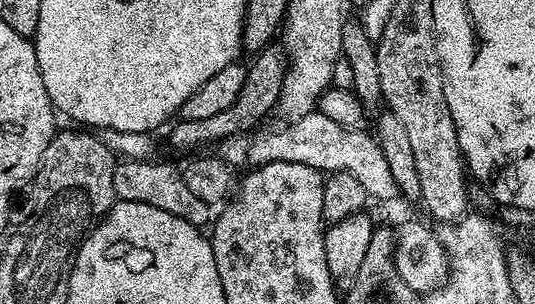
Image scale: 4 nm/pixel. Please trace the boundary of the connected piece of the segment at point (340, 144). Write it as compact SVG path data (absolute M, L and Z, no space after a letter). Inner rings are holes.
M313 111L301 117L289 120L288 125L276 125L273 129L261 128L251 135L241 135L238 137L227 137L225 141L219 142L218 153L223 157L227 165L239 167L248 164L248 167L265 165L271 161L293 161L294 163L306 163L310 167L320 170L327 175L329 173L349 173L366 187L369 198L375 201L388 201L393 196L397 196L398 190L394 183L394 175L390 175L390 167L386 165L386 155L382 155L380 142L376 140L371 132L364 129L347 129L341 127L339 123L333 123L331 119L326 119L318 111Z

